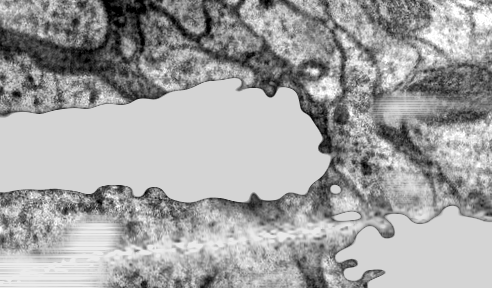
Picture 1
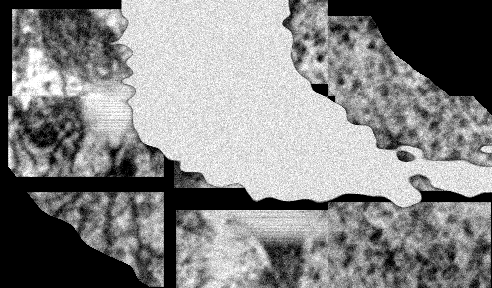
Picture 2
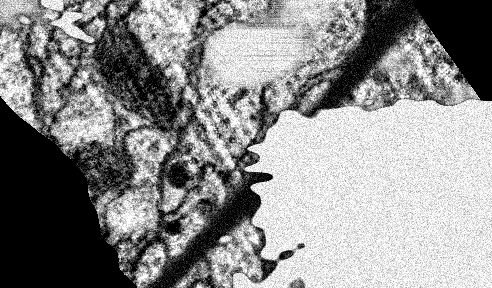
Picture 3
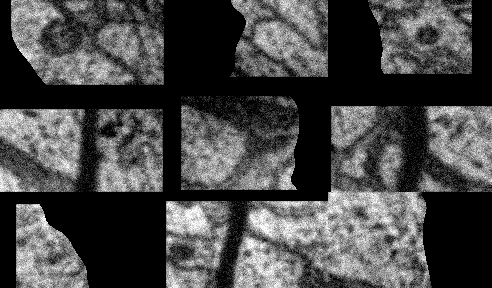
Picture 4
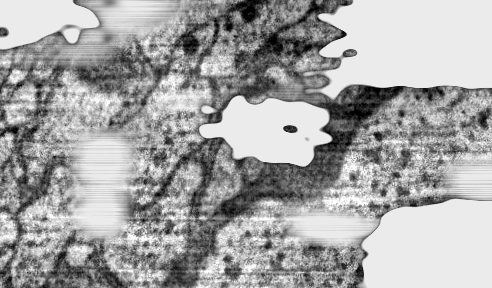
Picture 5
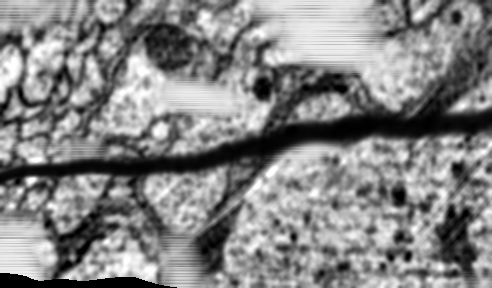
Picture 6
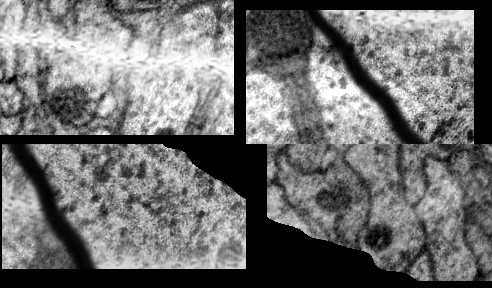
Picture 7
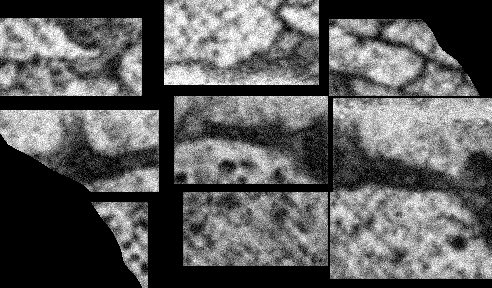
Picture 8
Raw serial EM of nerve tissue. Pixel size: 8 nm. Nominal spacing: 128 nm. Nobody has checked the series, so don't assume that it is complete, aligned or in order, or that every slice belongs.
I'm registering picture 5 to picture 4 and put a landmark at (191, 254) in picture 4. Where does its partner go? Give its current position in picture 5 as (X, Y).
(187, 58)

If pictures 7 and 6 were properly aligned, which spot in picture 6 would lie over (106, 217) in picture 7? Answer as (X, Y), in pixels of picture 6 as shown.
(338, 222)

